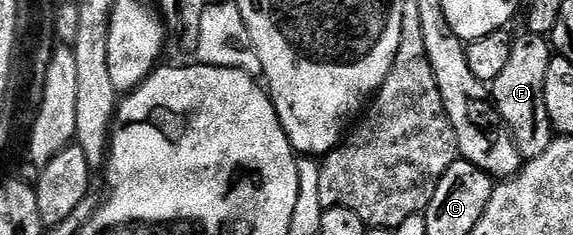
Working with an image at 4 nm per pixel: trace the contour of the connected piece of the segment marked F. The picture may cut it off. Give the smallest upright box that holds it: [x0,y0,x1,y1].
[492,32,552,158]

